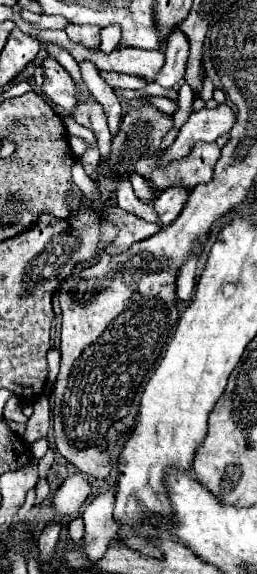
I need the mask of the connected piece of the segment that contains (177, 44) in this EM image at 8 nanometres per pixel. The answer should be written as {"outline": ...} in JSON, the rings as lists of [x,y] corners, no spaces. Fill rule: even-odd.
{"outline":[[[175,30],[169,40],[167,40],[167,48],[165,48],[165,64],[159,70],[155,82],[161,88],[175,88],[177,82],[183,78],[185,74],[185,64],[187,64],[187,56],[189,56],[189,44],[187,38],[181,30]]]}

